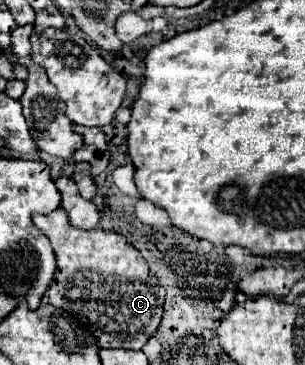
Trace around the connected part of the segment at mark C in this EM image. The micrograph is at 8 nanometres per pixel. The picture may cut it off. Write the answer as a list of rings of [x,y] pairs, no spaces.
[[[62,207],[48,215],[34,215],[34,225],[50,239],[58,257],[56,279],[42,297],[42,303],[50,303],[78,317],[98,337],[100,347],[142,349],[158,331],[166,297],[164,287],[152,277],[140,251],[120,233],[74,229],[66,213],[62,213]]]

